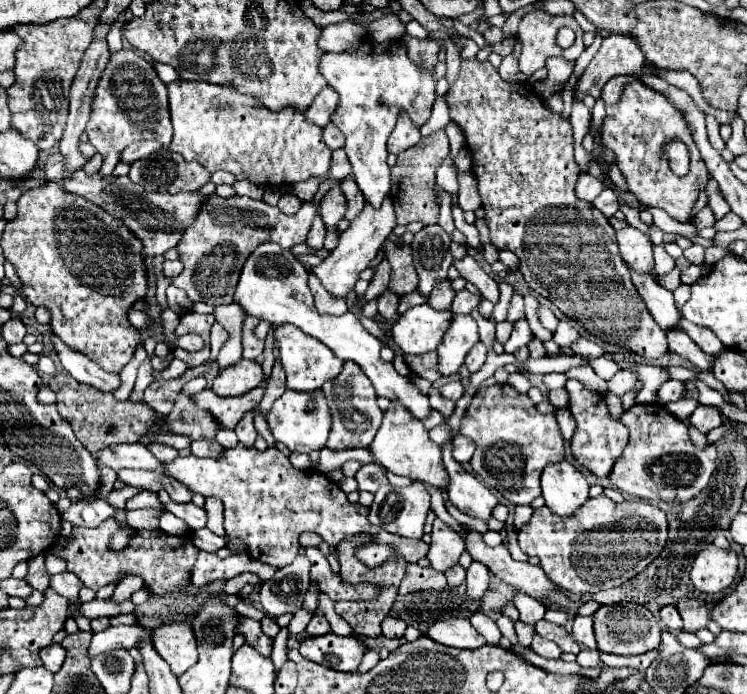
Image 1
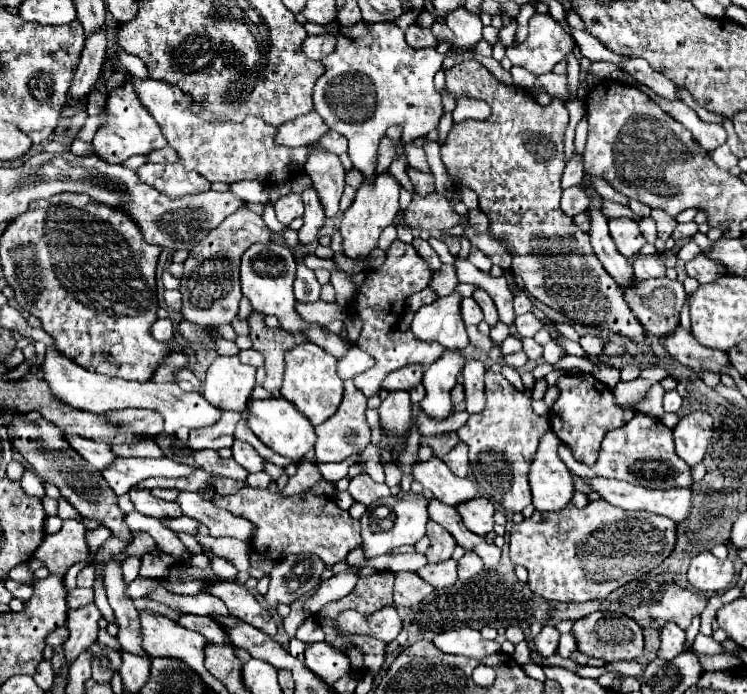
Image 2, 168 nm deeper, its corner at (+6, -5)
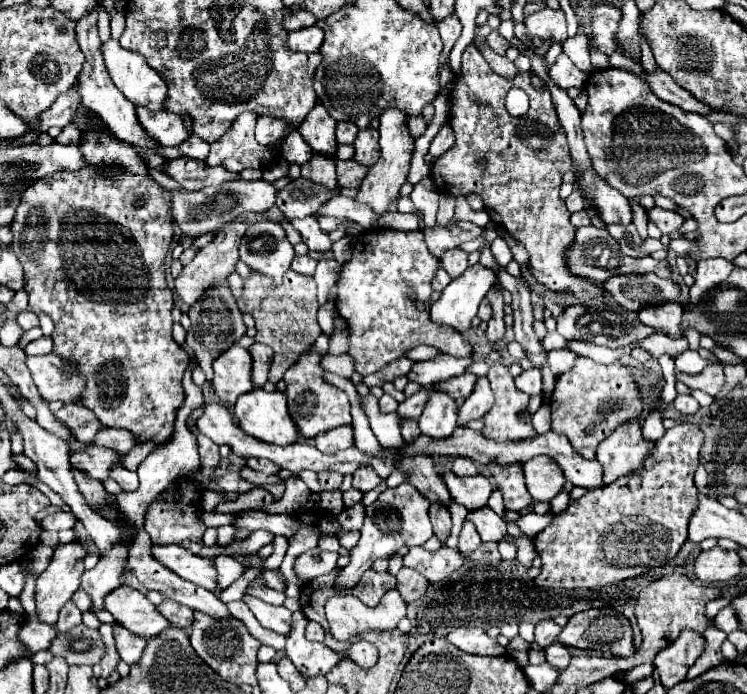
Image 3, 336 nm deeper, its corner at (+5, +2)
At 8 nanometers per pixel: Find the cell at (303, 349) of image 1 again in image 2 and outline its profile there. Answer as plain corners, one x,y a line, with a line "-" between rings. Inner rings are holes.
311,342
289,348
285,352
285,380
281,386
281,394
283,398
291,400
313,422
313,426
319,426
337,410
341,402
343,380
337,374
337,360
329,358
325,350
313,346

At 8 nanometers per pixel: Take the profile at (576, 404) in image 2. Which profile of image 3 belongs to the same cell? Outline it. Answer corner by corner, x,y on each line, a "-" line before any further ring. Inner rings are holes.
578,357
574,367
556,379
550,407
552,431
566,435
576,453
584,459
594,459
596,447
614,431
614,427
626,423
626,419
634,419
634,415
638,417
644,411
638,383
634,383
634,375
628,367
618,361
600,365
584,357
-
614,413
624,415
626,419
614,419

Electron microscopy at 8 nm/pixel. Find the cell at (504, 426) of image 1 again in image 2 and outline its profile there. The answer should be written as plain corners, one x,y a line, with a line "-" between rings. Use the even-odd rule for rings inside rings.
487,368
485,378
485,408
483,412
469,416
467,424
457,430
457,436
469,446
471,472
479,492
507,512
521,512
531,504
527,474
541,436
551,430
549,418
537,416
531,410
531,398
519,392
501,374
495,374

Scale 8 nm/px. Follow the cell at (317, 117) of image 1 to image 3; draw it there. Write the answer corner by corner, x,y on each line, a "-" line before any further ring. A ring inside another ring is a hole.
258,117
256,121
256,139
262,145
276,145
282,135
286,135
286,125
282,119
270,119
270,117

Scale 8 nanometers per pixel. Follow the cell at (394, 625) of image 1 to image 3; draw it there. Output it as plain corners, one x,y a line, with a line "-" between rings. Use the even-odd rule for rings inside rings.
396,589
386,591
386,595
382,597
382,601
376,609
366,607
362,601
358,601
354,595
348,595
348,593
332,595
326,603
326,617
328,617
328,623
330,623
330,633
338,641
348,641
354,635
360,635
362,631
368,631
368,629
380,629
380,631
396,629
398,621
404,615
406,615
406,603
404,603
404,599
400,597
400,593

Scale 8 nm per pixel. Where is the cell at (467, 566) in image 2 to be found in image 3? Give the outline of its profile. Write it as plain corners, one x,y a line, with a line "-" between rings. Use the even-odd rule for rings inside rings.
464,521
464,527
462,527
462,533
460,533
460,545
458,545
460,553
466,555
466,553
474,551
480,543
482,541
480,541
480,535
478,535
474,523
472,521

